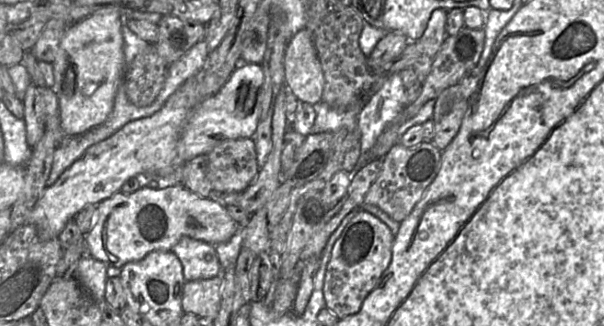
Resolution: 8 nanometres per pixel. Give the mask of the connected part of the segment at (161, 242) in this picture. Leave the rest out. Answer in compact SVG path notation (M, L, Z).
M178 183L153 189L142 186L131 194L121 190L98 204L97 221L85 235L87 254L108 267L122 268L157 250L172 250L183 236L211 245L227 242L240 229L221 201L193 193Z

